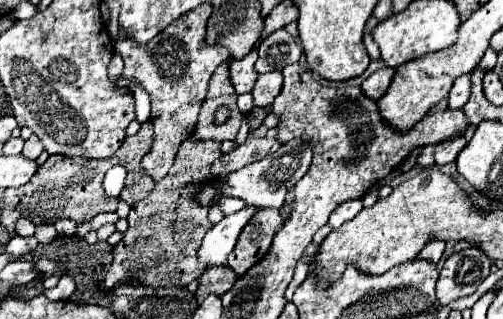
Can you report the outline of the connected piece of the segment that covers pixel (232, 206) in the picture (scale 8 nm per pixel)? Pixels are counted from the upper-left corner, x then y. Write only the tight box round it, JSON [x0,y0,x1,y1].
[219,197,245,215]

